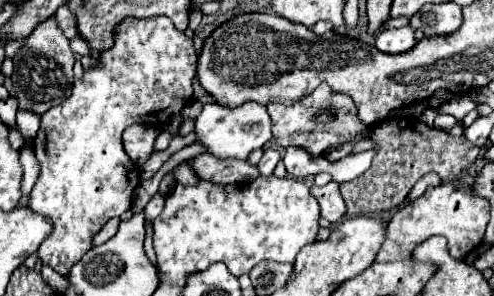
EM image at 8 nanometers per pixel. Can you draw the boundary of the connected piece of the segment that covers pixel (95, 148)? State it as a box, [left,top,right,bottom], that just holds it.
[29,16,197,274]

